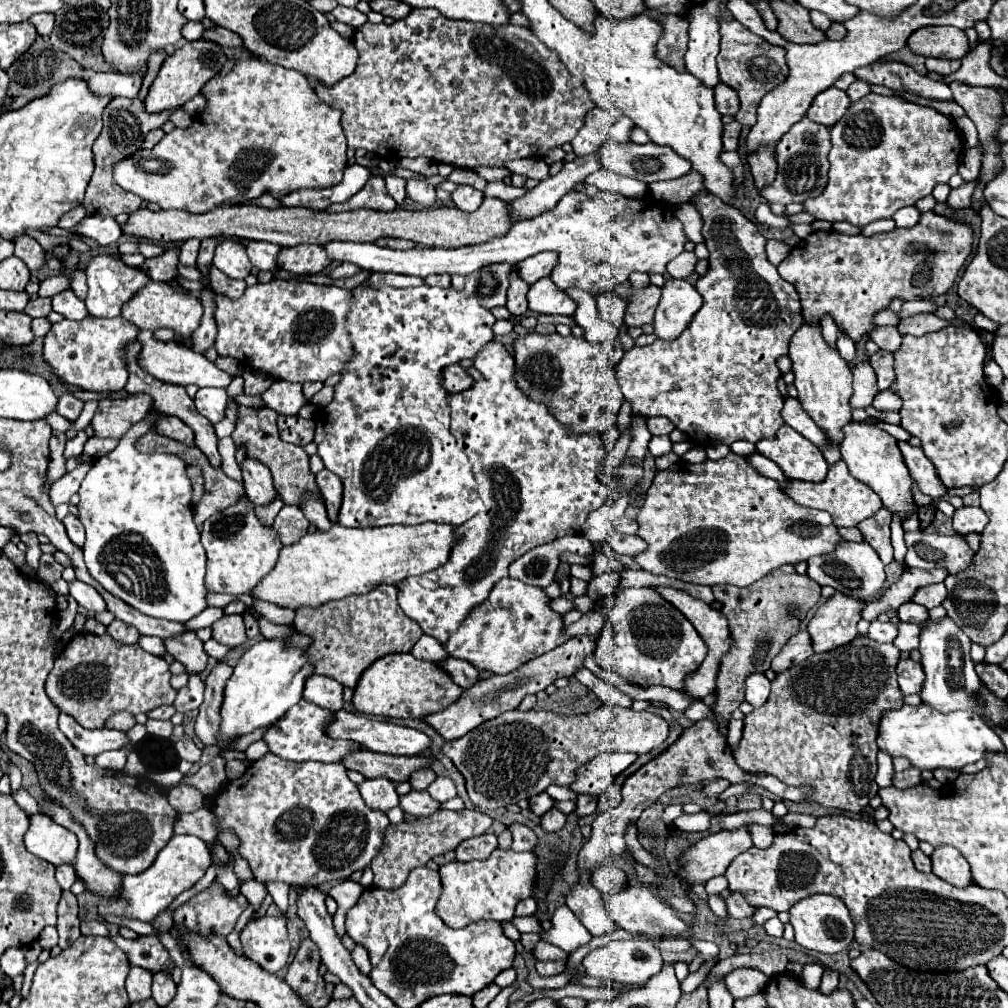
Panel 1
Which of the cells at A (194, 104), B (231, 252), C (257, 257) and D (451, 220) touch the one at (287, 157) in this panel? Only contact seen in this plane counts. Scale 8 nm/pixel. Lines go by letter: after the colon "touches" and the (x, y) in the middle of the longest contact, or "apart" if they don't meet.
A: touches (205, 105)
B: apart
C: apart
D: touches (207, 211)

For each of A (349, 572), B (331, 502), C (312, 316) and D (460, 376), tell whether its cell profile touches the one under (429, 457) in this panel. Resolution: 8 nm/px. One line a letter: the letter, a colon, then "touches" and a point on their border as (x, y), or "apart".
A: touches (396, 524)
B: touches (341, 493)
C: touches (346, 332)
D: touches (442, 374)

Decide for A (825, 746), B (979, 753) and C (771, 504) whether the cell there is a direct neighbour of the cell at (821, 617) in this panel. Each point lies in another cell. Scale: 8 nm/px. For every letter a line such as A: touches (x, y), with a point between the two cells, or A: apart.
A: touches (836, 646)
B: apart
C: apart

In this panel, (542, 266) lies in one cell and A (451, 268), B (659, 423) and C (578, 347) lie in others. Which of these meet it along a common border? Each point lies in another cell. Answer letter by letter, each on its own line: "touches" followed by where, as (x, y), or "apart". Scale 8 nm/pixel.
A: touches (540, 252)
B: apart
C: apart

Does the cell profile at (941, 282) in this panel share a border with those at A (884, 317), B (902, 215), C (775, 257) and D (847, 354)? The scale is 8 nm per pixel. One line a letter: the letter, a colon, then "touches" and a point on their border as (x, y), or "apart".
A: touches (876, 313)
B: touches (910, 227)
C: touches (784, 258)
D: touches (847, 337)

